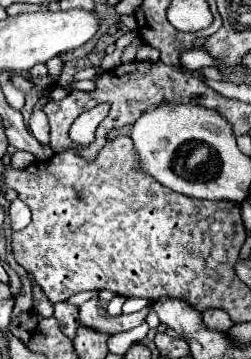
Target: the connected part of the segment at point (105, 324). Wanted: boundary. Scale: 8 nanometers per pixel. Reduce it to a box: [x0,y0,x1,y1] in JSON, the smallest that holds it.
[79,300,149,336]

